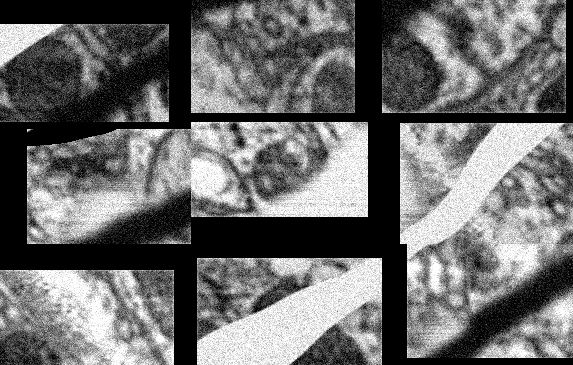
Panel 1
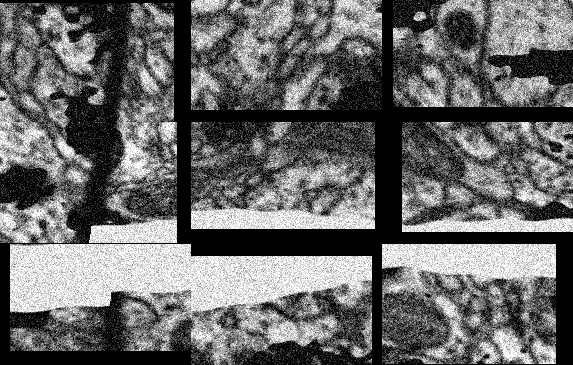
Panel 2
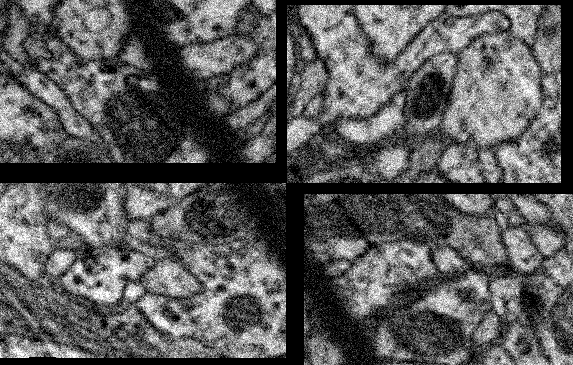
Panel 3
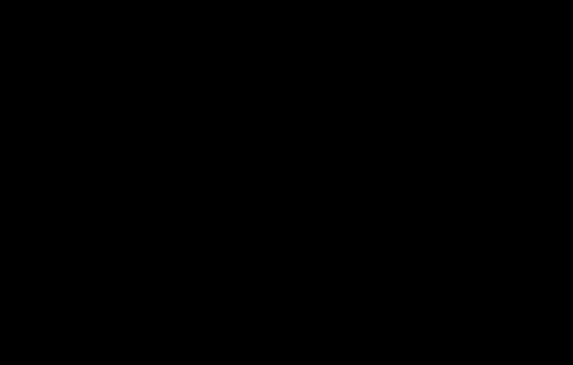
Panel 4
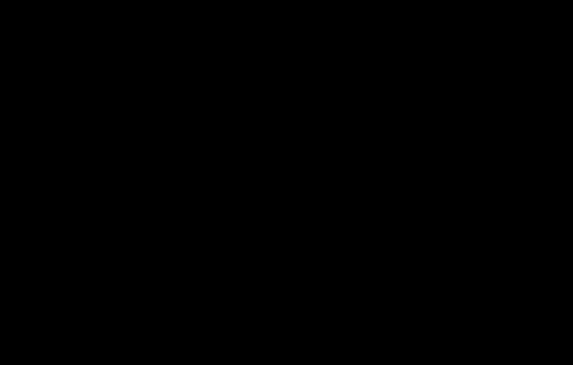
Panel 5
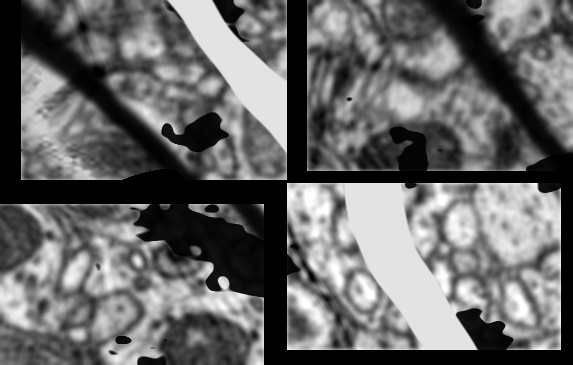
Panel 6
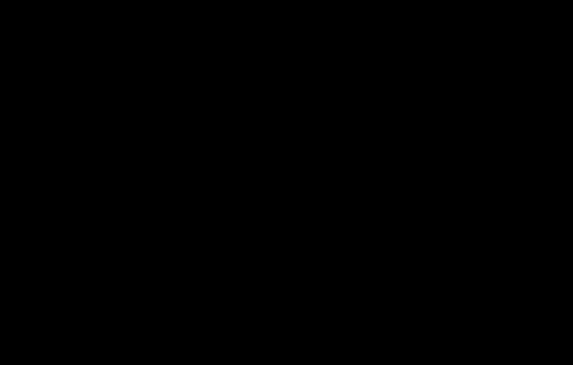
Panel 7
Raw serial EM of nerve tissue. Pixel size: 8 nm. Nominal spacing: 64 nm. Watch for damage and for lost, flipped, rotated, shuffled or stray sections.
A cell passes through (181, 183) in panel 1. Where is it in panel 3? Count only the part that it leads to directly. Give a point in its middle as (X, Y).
(496, 95)

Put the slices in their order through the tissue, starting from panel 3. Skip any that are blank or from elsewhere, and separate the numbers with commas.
3, 2, 6, 1

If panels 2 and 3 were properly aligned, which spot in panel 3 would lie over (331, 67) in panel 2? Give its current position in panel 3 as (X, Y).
(315, 143)

